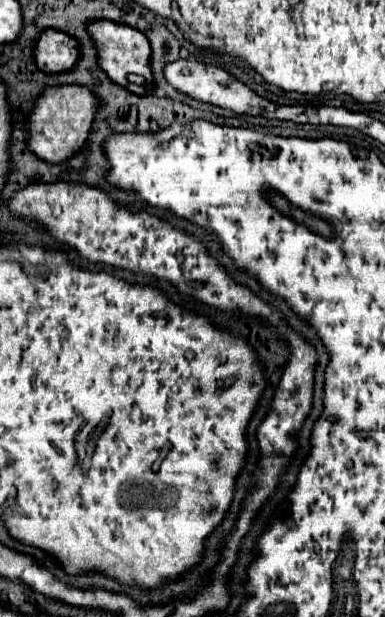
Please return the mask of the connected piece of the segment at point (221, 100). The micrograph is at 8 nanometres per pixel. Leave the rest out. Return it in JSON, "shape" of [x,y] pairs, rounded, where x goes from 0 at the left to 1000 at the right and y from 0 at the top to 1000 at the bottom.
{"shape":[[[452,97],[426,107],[426,126],[442,133],[447,143],[457,143],[462,149],[473,149],[504,162],[545,165],[556,172],[592,175],[618,185],[675,185],[691,191],[727,191],[727,194],[784,194],[784,185],[790,185],[790,178],[779,178],[779,172],[727,172],[727,188],[722,188],[717,169],[675,159],[644,139],[634,139],[623,130],[613,130],[603,120],[592,120],[587,113],[561,110],[561,107],[530,107],[530,104],[509,104],[509,100],[488,100],[488,97]]]}

